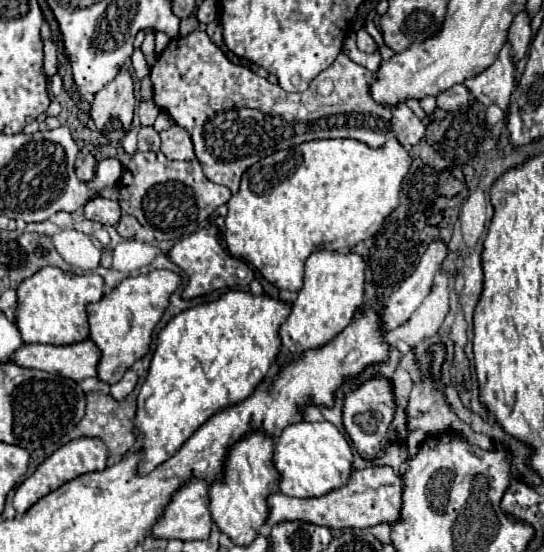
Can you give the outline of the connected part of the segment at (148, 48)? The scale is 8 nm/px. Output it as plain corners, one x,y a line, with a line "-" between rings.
147,33
147,35
145,35
145,41
143,41
143,45
141,45
141,51
143,51
143,55
145,55
147,67
151,67
151,65
155,63
155,59
157,59
157,55
155,55
155,35
153,35
153,33

